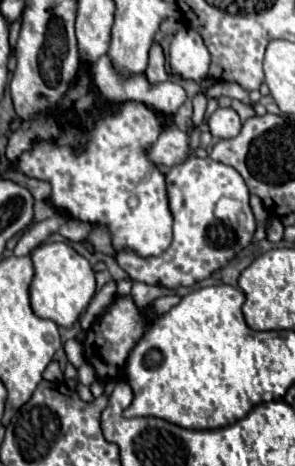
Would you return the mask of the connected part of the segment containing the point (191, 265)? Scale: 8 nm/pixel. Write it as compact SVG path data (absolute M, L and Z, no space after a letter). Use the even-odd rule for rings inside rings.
M192 155L184 163L170 167L164 173L164 177L166 177L168 205L170 205L170 213L174 217L172 245L158 257L140 257L132 249L122 249L122 251L114 253L114 259L132 277L132 281L142 281L142 283L148 283L148 285L164 285L164 287L190 287L190 285L196 285L198 281L208 279L214 271L226 267L234 257L238 257L252 243L252 237L254 237L254 231L256 231L256 217L254 217L254 213L250 209L250 203L248 203L248 199L250 199L248 187L244 183L242 175L238 175L238 171L230 165L224 165L224 163L214 161L210 157L200 159L200 157ZM222 195L228 195L228 197L234 197L238 201L242 201L242 213L238 215L238 219L234 219L234 221L216 219L216 215L212 211L214 211L214 207L216 207L216 203Z

